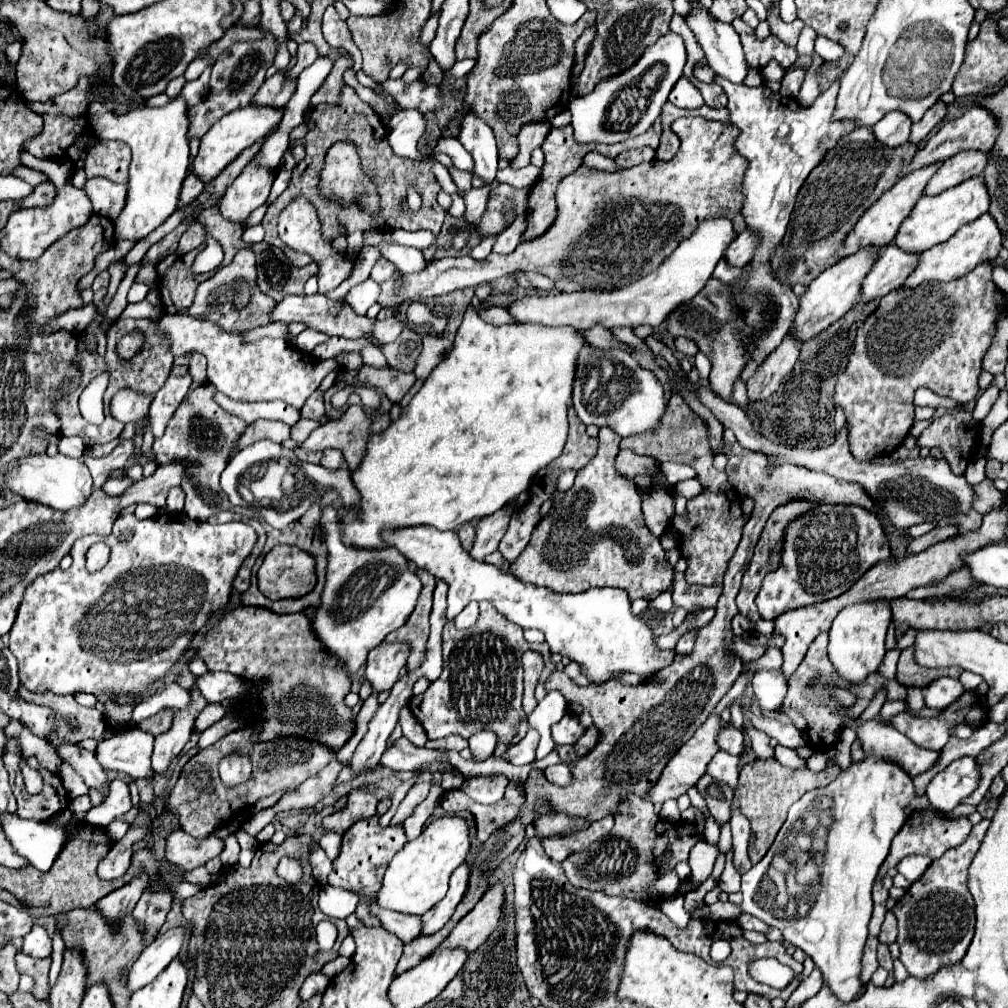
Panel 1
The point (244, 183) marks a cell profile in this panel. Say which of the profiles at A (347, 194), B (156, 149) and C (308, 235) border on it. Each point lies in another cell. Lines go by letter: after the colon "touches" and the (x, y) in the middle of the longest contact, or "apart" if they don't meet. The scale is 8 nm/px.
A: apart
B: apart
C: apart

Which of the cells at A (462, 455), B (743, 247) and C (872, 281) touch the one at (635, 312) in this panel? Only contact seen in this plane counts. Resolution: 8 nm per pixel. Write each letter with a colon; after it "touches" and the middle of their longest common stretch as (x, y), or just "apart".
A: touches (549, 325)
B: touches (729, 245)
C: apart

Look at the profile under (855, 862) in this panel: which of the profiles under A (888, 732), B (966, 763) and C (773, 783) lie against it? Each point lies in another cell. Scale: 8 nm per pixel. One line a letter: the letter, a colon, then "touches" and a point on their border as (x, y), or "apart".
A: touches (893, 761)
B: touches (931, 803)
C: touches (784, 822)

